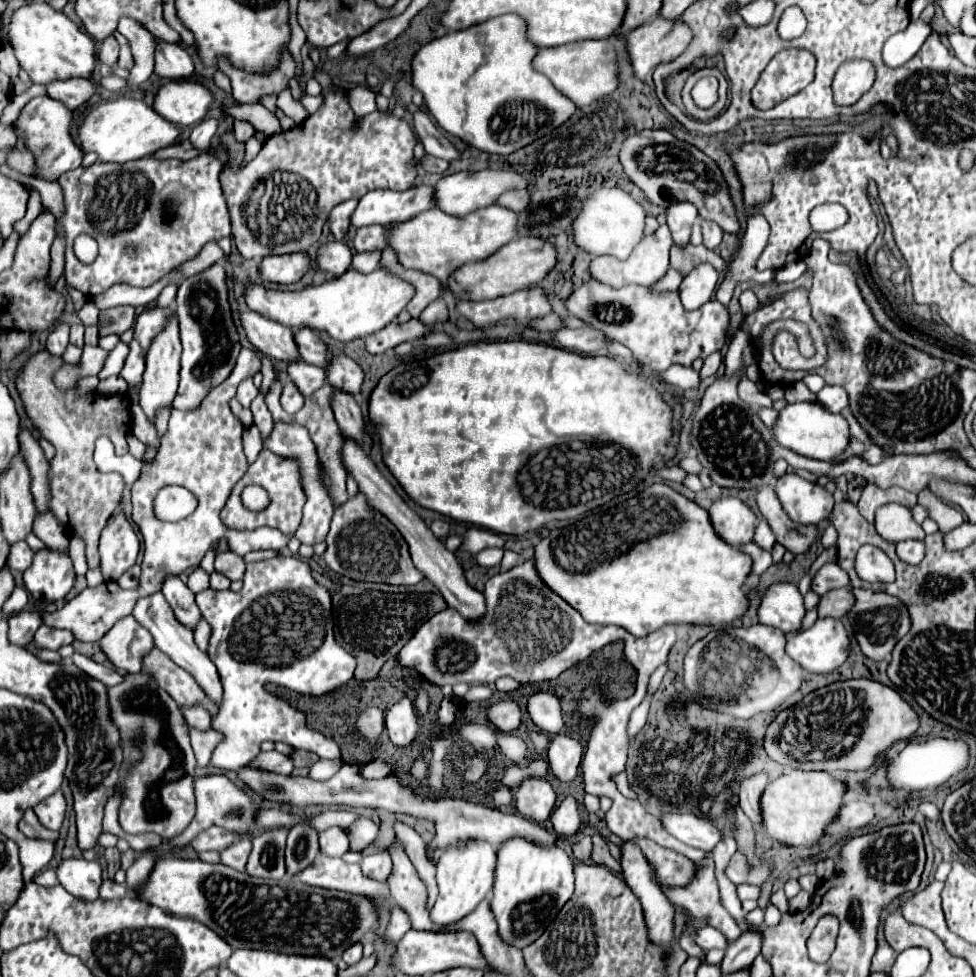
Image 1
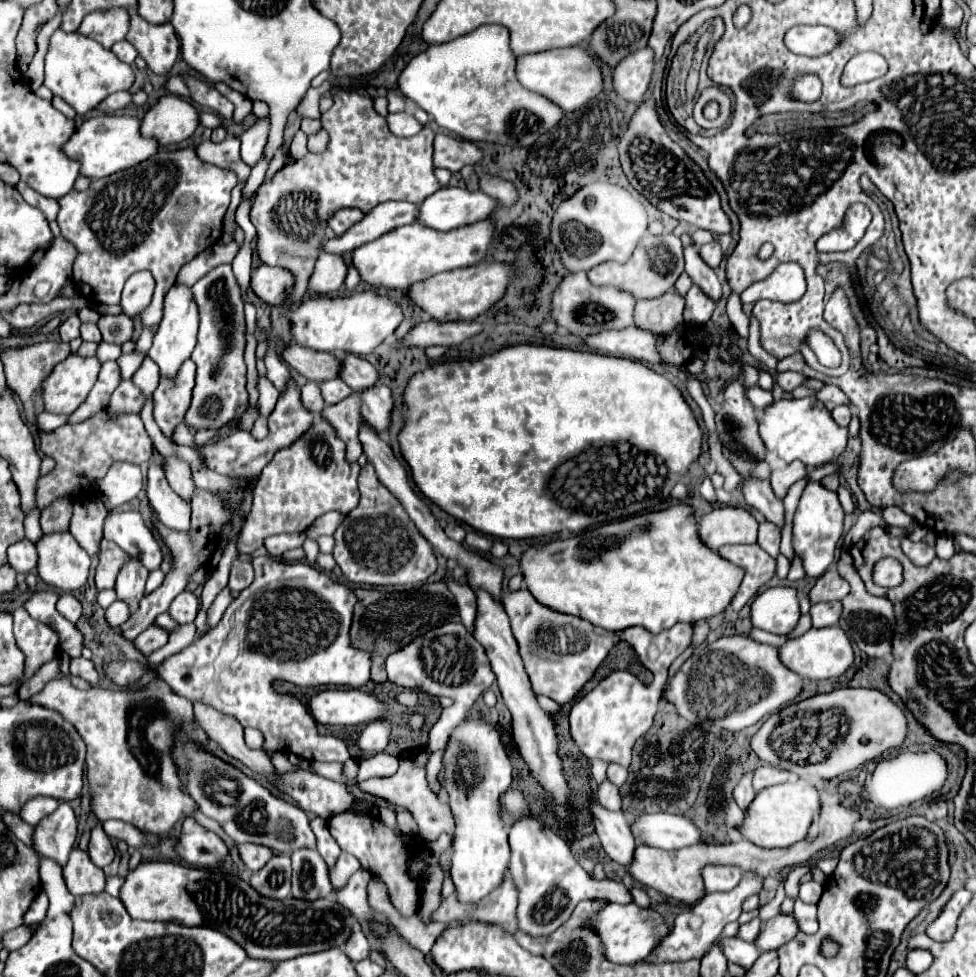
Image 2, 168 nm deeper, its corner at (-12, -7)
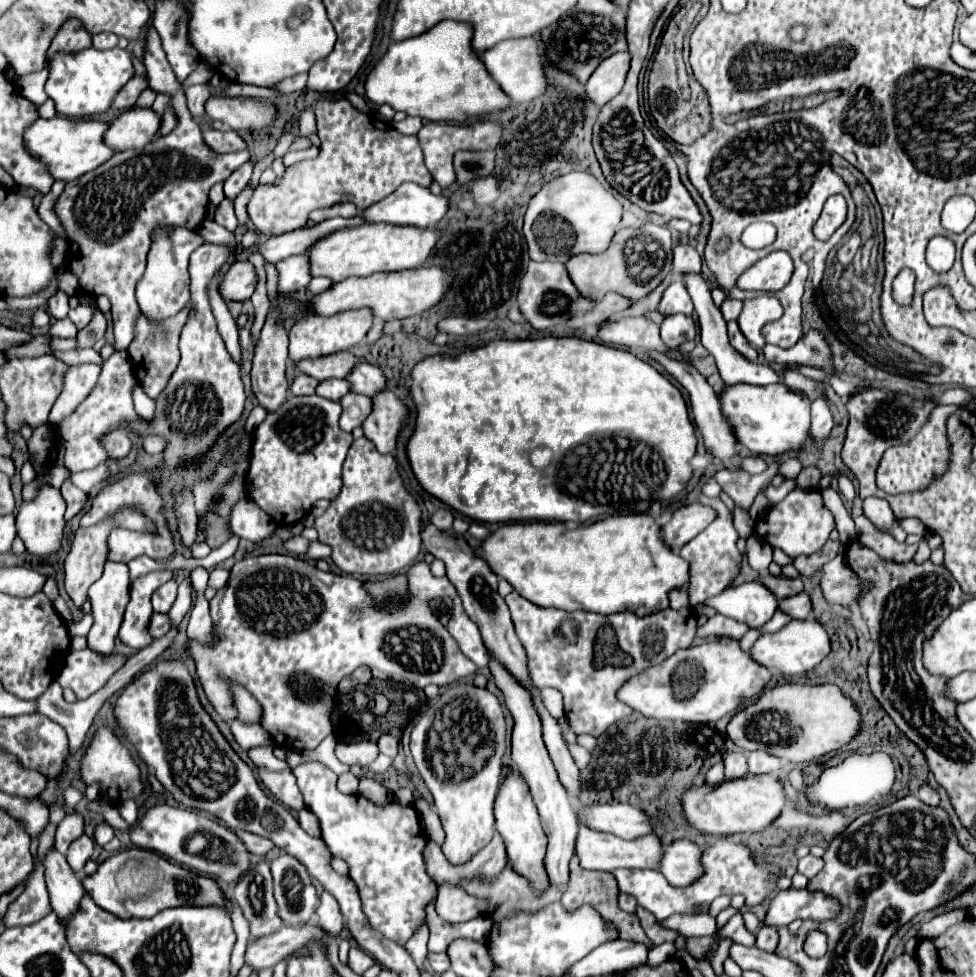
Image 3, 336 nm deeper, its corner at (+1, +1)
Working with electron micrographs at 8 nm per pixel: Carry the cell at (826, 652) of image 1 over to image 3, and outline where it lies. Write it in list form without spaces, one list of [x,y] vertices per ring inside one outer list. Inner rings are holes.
[[[790,620],[784,628],[780,628],[778,632],[772,634],[764,634],[756,640],[756,644],[752,646],[750,654],[752,658],[766,666],[768,670],[776,670],[782,672],[784,676],[796,676],[796,674],[804,674],[808,670],[814,670],[828,654],[832,652],[832,644],[830,644],[830,636],[826,634],[824,626],[814,620]]]

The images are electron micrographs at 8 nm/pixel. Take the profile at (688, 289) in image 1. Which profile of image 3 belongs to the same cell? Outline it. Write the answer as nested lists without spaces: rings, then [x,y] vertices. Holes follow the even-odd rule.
[[[674,280],[666,288],[666,292],[664,292],[664,296],[662,296],[660,304],[658,304],[658,310],[664,316],[672,316],[672,314],[686,314],[686,316],[690,316],[694,312],[692,300],[690,300],[682,280]]]

